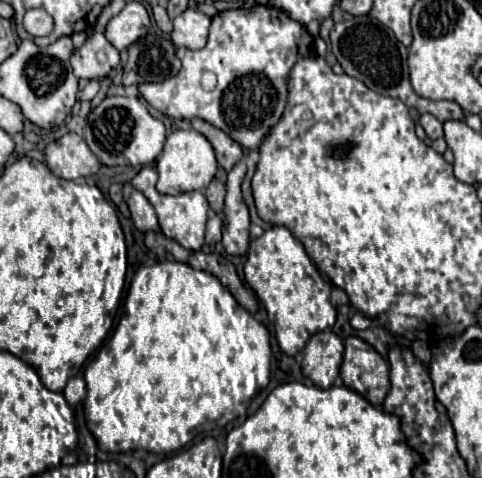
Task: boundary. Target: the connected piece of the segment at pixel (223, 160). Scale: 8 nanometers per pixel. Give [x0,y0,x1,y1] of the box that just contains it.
[191,119,243,171]

